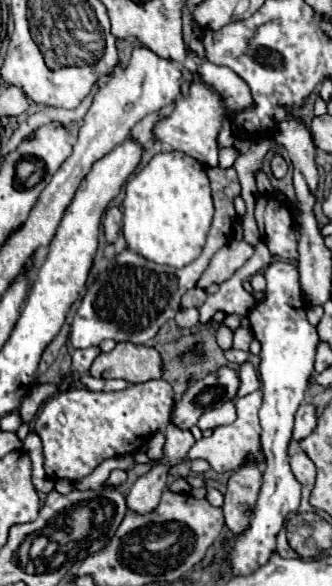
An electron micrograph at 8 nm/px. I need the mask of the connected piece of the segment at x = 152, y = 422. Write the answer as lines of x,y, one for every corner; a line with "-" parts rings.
164,380
132,384
120,392
92,392
86,388
74,388
48,398
42,404
34,424
34,430
42,430
46,474
50,478
80,482
104,460
120,454
136,454
154,432
164,428
172,406
174,392

